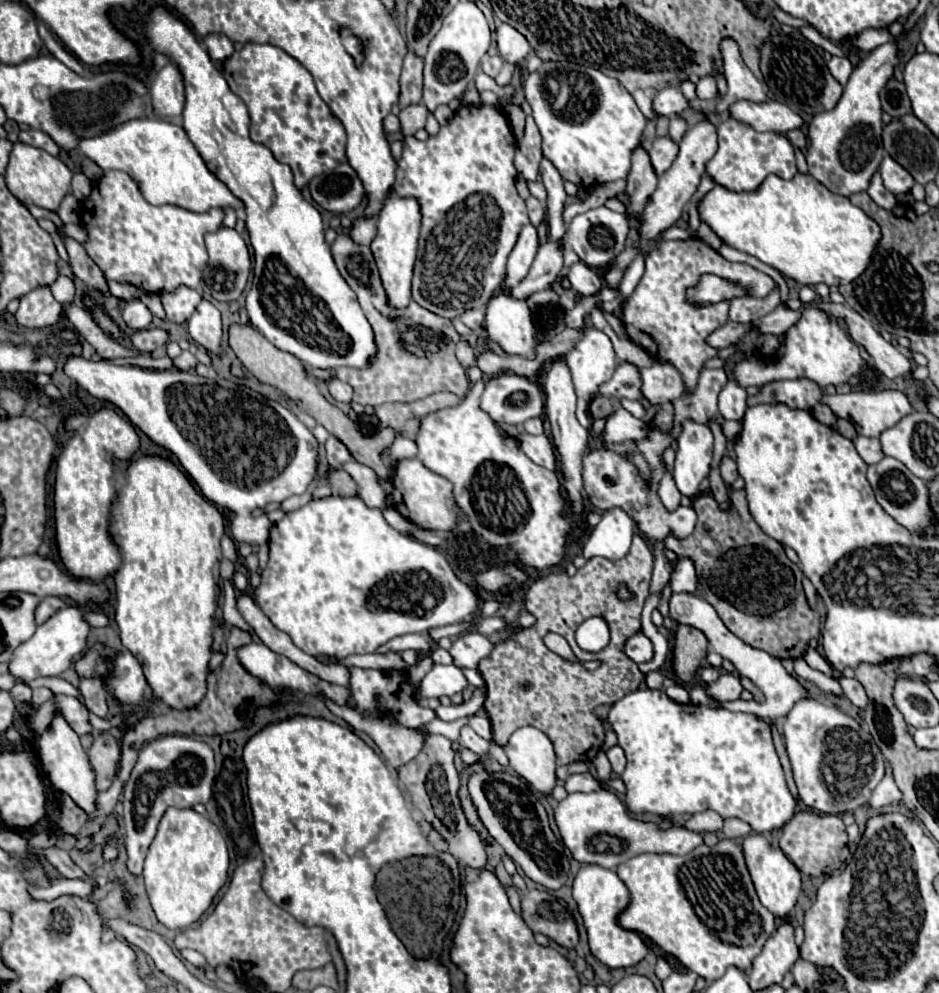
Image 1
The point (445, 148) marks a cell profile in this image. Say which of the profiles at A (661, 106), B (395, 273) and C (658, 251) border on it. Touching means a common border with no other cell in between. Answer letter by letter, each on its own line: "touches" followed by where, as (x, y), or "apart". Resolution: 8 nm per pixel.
A: apart
B: touches (417, 239)
C: apart

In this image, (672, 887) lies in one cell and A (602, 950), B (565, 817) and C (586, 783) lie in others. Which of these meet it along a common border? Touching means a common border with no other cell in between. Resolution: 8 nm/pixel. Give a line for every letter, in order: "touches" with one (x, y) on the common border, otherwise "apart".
A: touches (626, 906)
B: touches (658, 853)
C: apart

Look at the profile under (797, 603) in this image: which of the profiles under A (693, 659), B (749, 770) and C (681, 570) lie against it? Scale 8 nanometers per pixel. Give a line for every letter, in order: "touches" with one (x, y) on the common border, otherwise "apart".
A: apart
B: apart
C: touches (694, 569)

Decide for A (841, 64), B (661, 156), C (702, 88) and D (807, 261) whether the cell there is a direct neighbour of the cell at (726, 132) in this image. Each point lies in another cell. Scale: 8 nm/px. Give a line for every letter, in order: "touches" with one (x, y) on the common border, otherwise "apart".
A: apart
B: apart
C: apart
D: touches (759, 185)

